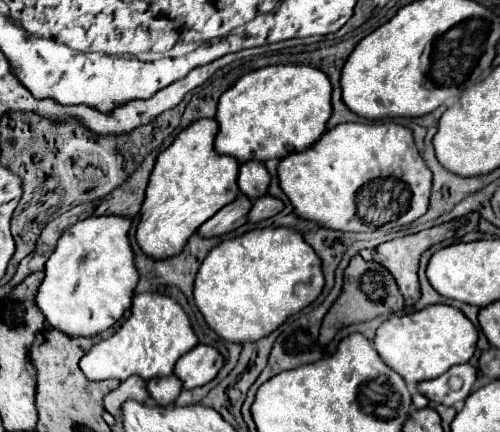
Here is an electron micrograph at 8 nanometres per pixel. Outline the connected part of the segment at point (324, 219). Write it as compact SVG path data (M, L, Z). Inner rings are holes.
M348 122L338 124L336 128L324 132L318 142L302 152L288 154L278 164L280 188L294 206L294 212L300 218L316 222L332 230L354 230L354 232L372 232L382 224L396 222L398 226L410 224L428 210L428 198L432 188L432 172L418 154L412 130L386 122L386 124L360 124Z

